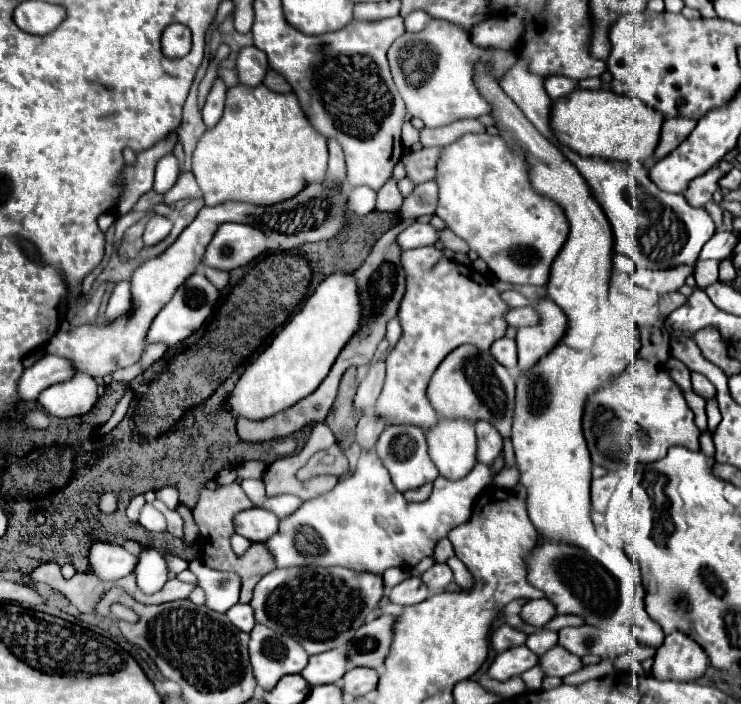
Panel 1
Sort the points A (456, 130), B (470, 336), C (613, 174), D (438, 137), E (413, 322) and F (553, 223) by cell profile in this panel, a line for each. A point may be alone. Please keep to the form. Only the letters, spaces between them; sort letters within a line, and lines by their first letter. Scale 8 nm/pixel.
A D
B E
C
F

